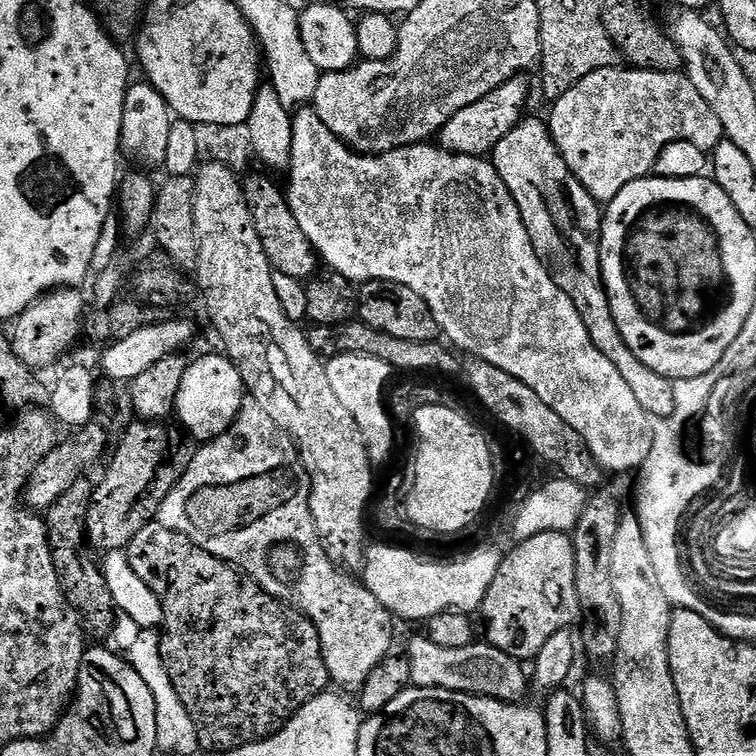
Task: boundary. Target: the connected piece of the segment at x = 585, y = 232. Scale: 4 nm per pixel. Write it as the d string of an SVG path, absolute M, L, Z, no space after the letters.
M525 118L521 120L520 124L514 126L514 130L510 130L510 134L506 134L506 138L502 138L502 142L498 142L498 146L492 149L490 163L496 167L496 173L510 190L510 194L518 206L518 214L522 214L522 222L530 234L530 242L534 246L534 250L548 265L554 282L567 294L570 302L574 302L574 306L582 318L582 326L586 326L586 334L590 334L590 342L594 342L594 346L598 350L602 350L602 354L606 354L606 358L610 358L614 370L618 370L618 374L622 374L626 386L630 386L635 400L638 401L638 406L642 406L645 414L655 419L664 419L674 414L675 386L673 381L658 374L658 370L650 370L650 366L646 366L638 358L638 354L634 354L634 350L630 350L630 346L626 346L626 342L614 322L614 314L610 310L610 302L608 301L608 292L604 289L604 275L600 269L601 205L597 204L595 198L585 190L582 182L578 182L578 178L574 178L570 166L566 166L547 123L543 119Z

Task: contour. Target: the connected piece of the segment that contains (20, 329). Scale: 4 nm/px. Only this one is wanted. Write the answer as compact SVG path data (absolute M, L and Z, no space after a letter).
M58 288L31 304L21 316L17 316L10 328L14 354L22 364L33 370L48 368L60 360L72 348L72 343L82 336L82 321L86 316L86 296L76 288Z

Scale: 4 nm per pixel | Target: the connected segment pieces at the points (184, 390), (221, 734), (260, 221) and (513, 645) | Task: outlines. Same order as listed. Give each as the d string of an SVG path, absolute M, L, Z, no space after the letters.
M219 355L193 359L186 374L182 374L182 384L178 386L175 419L180 419L179 427L185 433L193 432L200 442L207 442L229 431L240 414L240 403L246 400L246 389L238 370L227 355Z
M158 522L150 523L142 530L138 530L138 534L134 534L126 551L130 566L134 566L134 574L138 574L138 578L142 578L142 582L146 582L146 586L150 586L150 590L154 590L154 594L164 607L164 623L162 625L164 633L160 638L160 657L164 660L166 670L170 674L170 682L174 682L174 690L178 690L178 698L182 698L182 706L186 706L190 718L194 718L194 726L198 729L198 742L205 753L208 751L227 754L235 748L264 740L267 736L273 736L280 726L286 723L307 700L312 700L329 691L330 681L326 662L322 658L320 635L314 622L310 618L306 618L297 608L291 608L289 604L283 604L282 601L266 594L266 590L262 590L258 586L258 582L254 582L249 576L233 568L231 564L225 564L216 556L211 556L194 542L190 542L190 538L186 538L186 534L178 534Z
M244 176L244 197L250 210L250 218L254 218L254 230L258 230L258 238L262 238L262 250L266 250L266 258L273 269L282 274L290 274L290 278L307 281L317 275L318 257L310 238L302 234L302 226L298 226L298 218L288 205L285 189L280 188L268 176Z
M566 532L534 534L534 538L526 538L511 546L513 548L509 552L507 550L503 553L503 560L494 582L490 584L478 612L480 616L484 615L487 643L518 661L532 662L542 650L542 646L546 646L546 642L554 638L554 634L571 629L571 624L581 619L578 586L574 586L576 551L571 535Z

